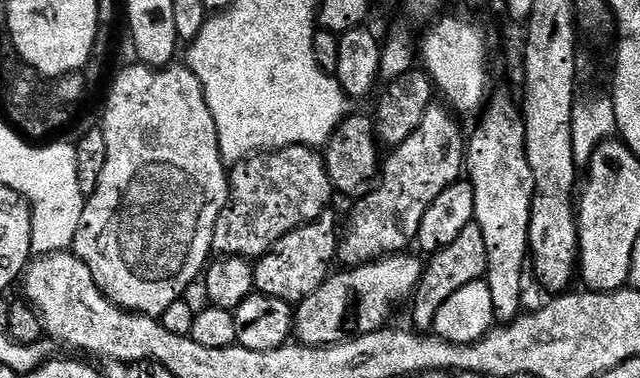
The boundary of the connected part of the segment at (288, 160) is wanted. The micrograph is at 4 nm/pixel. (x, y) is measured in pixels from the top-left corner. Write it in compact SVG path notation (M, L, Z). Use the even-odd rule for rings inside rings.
M306 144L258 152L232 165L229 172L229 207L221 216L213 252L222 257L260 258L291 230L319 219L335 197L324 155Z

